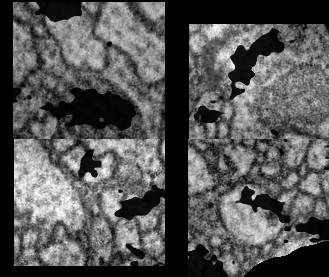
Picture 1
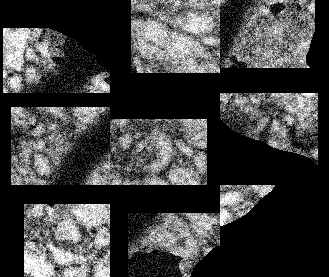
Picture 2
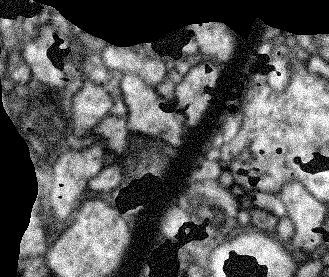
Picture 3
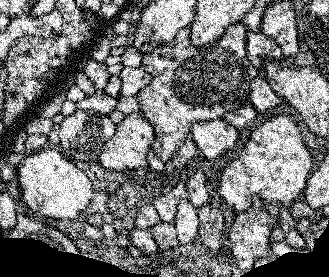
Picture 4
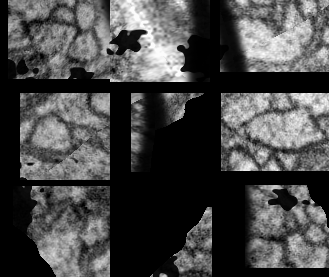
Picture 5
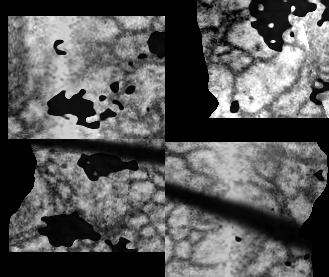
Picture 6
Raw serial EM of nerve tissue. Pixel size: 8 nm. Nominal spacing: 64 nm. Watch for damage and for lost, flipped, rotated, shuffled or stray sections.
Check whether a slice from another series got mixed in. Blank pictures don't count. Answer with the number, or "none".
2

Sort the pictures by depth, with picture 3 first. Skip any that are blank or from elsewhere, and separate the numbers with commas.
3, 5, 4, 6, 1

